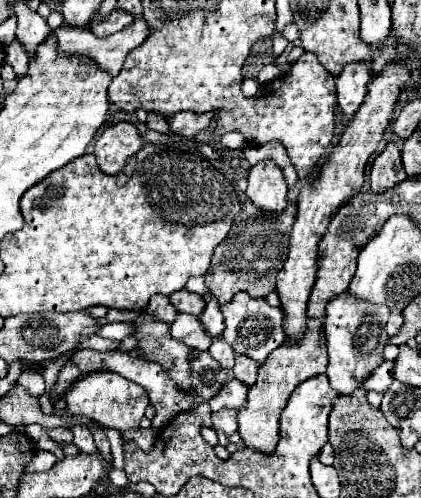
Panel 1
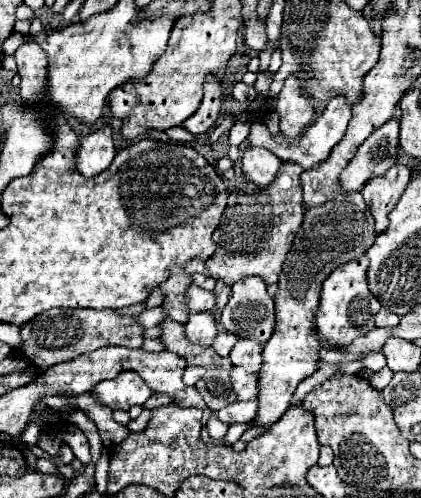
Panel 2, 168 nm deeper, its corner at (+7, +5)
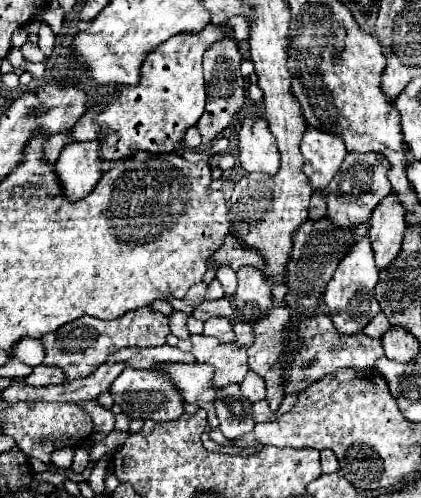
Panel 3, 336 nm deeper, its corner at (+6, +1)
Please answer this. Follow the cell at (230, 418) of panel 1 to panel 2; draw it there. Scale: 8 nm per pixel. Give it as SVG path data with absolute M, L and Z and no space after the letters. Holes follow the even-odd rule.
M256 400L250 402L232 402L224 408L220 408L216 412L216 416L226 422L226 424L234 424L234 422L248 422L256 416Z

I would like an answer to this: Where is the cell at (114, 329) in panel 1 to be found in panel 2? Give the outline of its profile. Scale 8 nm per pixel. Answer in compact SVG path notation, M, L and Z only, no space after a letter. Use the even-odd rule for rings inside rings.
M162 306L160 308L152 308L152 310L144 310L136 320L140 322L140 326L142 328L154 328L160 320L164 320L166 316L164 316L164 310L162 310Z

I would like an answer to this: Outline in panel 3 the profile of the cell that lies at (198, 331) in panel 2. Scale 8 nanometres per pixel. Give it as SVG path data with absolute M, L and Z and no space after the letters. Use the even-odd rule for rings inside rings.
M211 318L209 322L205 322L205 336L215 336L221 338L223 342L231 342L235 338L233 332L233 322L229 318Z

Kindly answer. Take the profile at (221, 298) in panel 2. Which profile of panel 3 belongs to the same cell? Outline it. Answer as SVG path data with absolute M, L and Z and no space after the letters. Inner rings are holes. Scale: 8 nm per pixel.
M221 266L217 270L217 280L223 284L227 296L231 296L235 292L235 288L237 288L237 274L235 274L235 270L231 266Z

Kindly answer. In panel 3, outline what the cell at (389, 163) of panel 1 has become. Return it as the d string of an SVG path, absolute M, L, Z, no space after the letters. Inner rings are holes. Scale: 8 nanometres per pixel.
M389 194L389 198L381 200L381 206L373 210L369 238L375 252L375 262L379 270L385 270L401 252L401 242L405 236L405 220L403 210L397 198Z

